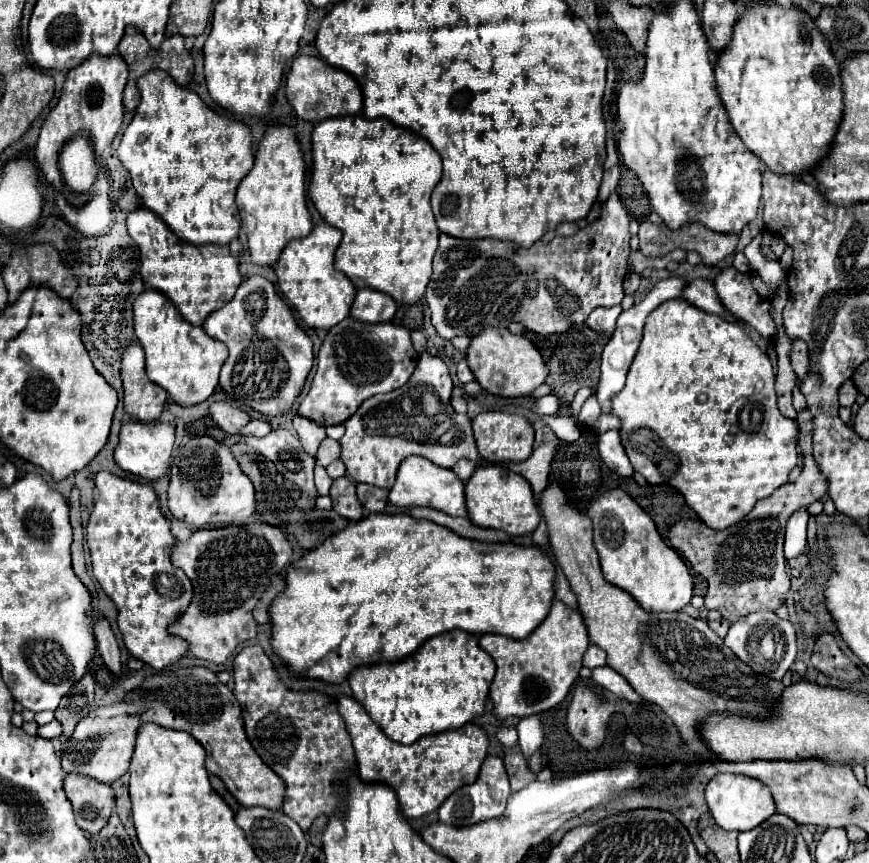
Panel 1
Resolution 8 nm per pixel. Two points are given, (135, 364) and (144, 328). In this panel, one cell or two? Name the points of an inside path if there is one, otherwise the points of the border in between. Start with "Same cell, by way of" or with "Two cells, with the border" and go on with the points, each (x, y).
Two cells, with the border (136, 340), (143, 346), (146, 372), (149, 379), (159, 385), (159, 387), (163, 387), (167, 391), (169, 399)

